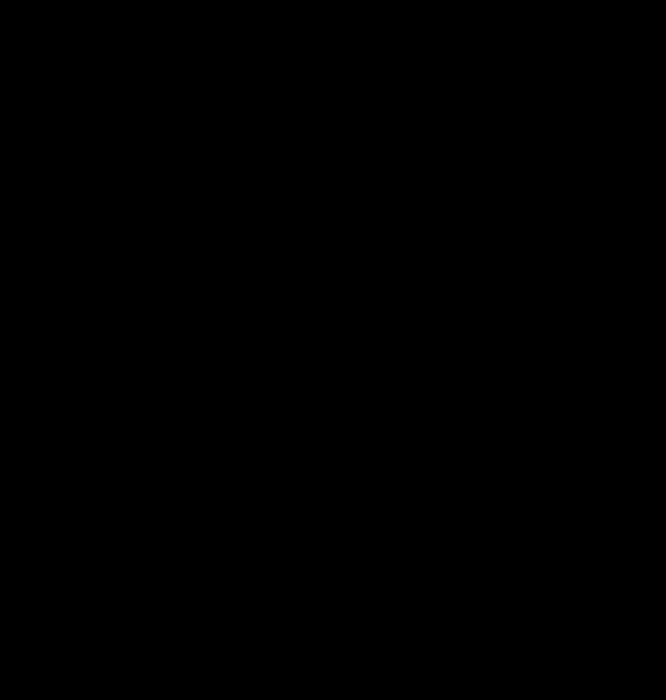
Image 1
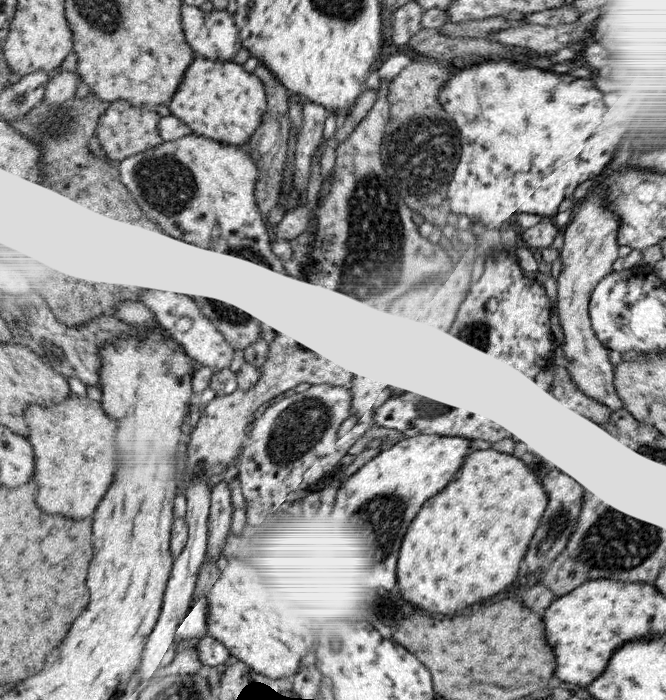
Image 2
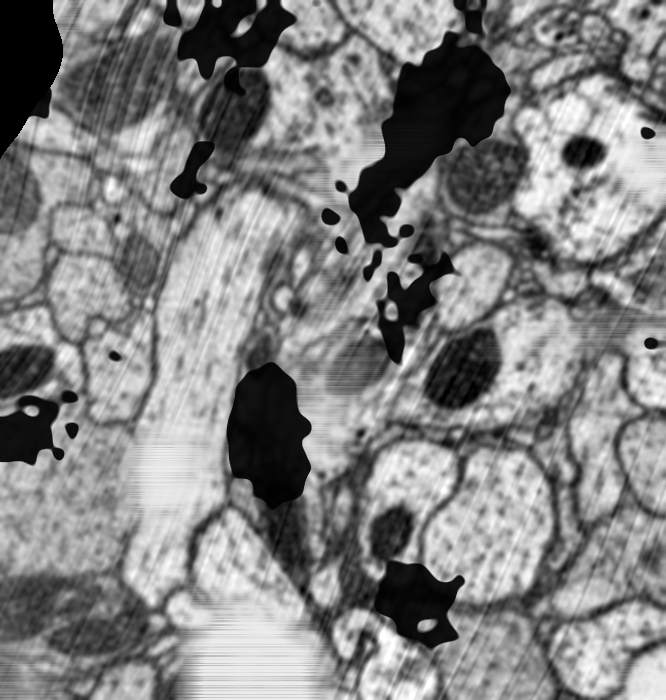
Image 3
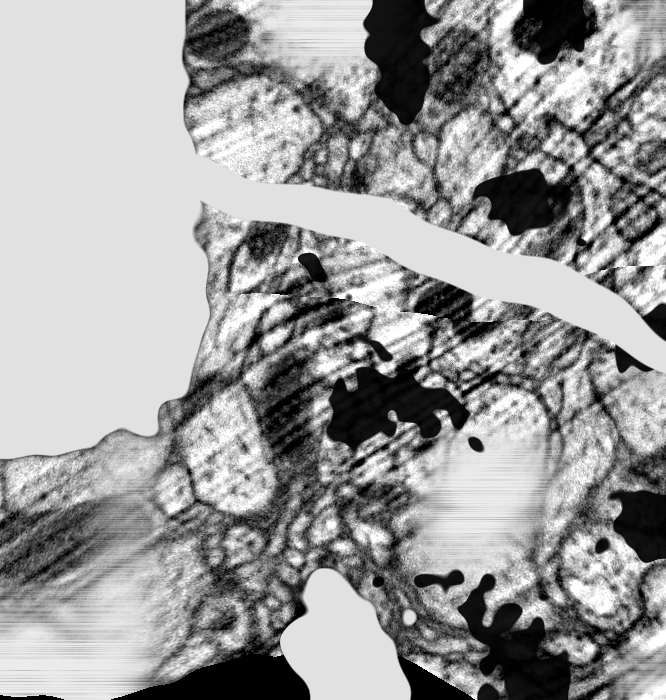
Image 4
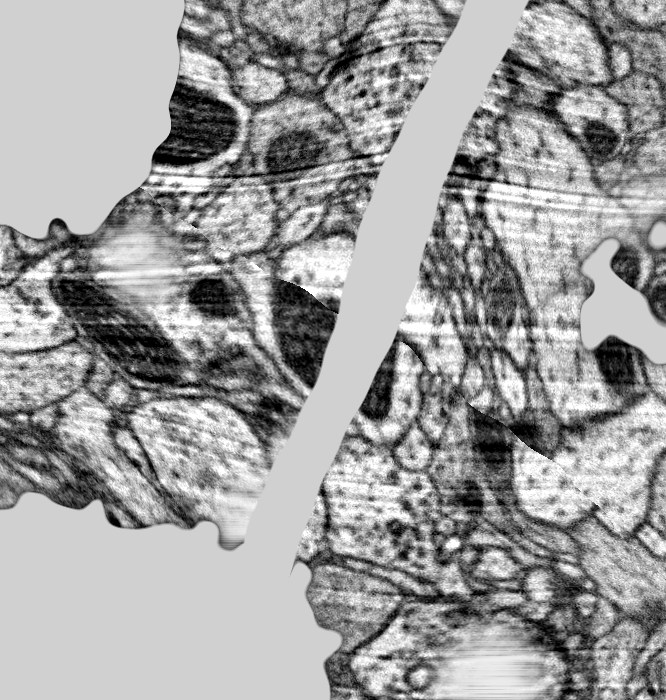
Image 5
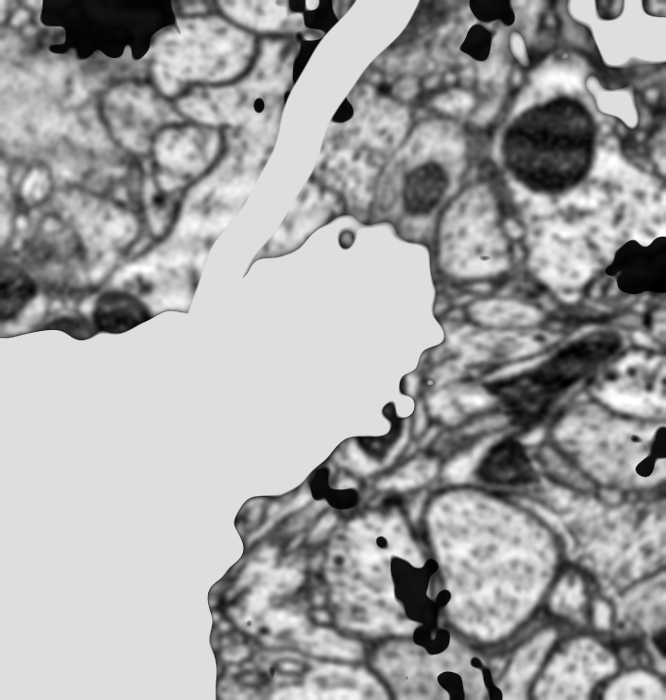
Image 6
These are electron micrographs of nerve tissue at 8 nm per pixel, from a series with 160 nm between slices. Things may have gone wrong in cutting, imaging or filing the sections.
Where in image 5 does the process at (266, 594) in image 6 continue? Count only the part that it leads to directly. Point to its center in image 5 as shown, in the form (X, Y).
(495, 567)

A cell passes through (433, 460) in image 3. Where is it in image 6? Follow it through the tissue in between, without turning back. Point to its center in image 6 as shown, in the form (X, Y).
(378, 562)

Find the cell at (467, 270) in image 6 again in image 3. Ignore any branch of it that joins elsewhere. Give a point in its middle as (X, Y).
(471, 283)

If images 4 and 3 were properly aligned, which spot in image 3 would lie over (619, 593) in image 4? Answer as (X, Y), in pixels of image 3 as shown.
(591, 660)

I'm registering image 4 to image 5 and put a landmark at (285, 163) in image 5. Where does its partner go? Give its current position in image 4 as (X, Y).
(448, 73)

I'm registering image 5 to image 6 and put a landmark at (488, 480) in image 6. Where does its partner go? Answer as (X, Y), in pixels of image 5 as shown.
(183, 379)

